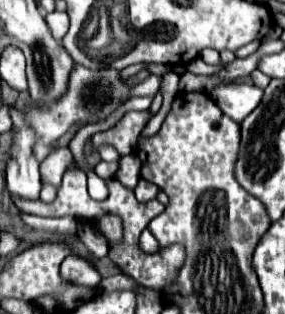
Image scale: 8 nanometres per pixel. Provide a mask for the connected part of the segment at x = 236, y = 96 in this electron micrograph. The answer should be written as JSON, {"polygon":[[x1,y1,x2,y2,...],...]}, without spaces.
{"polygon":[[231,83,231,85,217,87,211,93,211,97,225,115,241,123,261,103,263,89,251,83]]}

